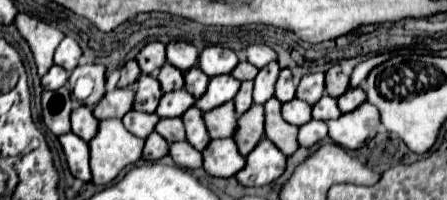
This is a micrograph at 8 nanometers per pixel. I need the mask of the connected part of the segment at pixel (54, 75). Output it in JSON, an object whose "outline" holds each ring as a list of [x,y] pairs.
{"outline":[[[53,65],[51,69],[49,69],[49,73],[47,75],[43,75],[43,79],[41,79],[41,83],[43,83],[43,89],[61,89],[65,83],[67,83],[67,79],[69,79],[69,73],[63,69],[63,67],[59,67],[59,65]]]}

